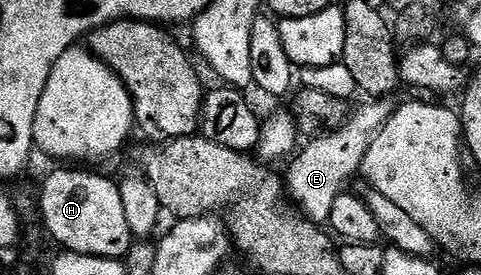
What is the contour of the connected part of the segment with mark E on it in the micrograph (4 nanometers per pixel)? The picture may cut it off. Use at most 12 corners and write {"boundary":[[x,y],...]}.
{"boundary":[[369,99],[290,163],[288,196],[311,221],[361,173],[395,108]]}

